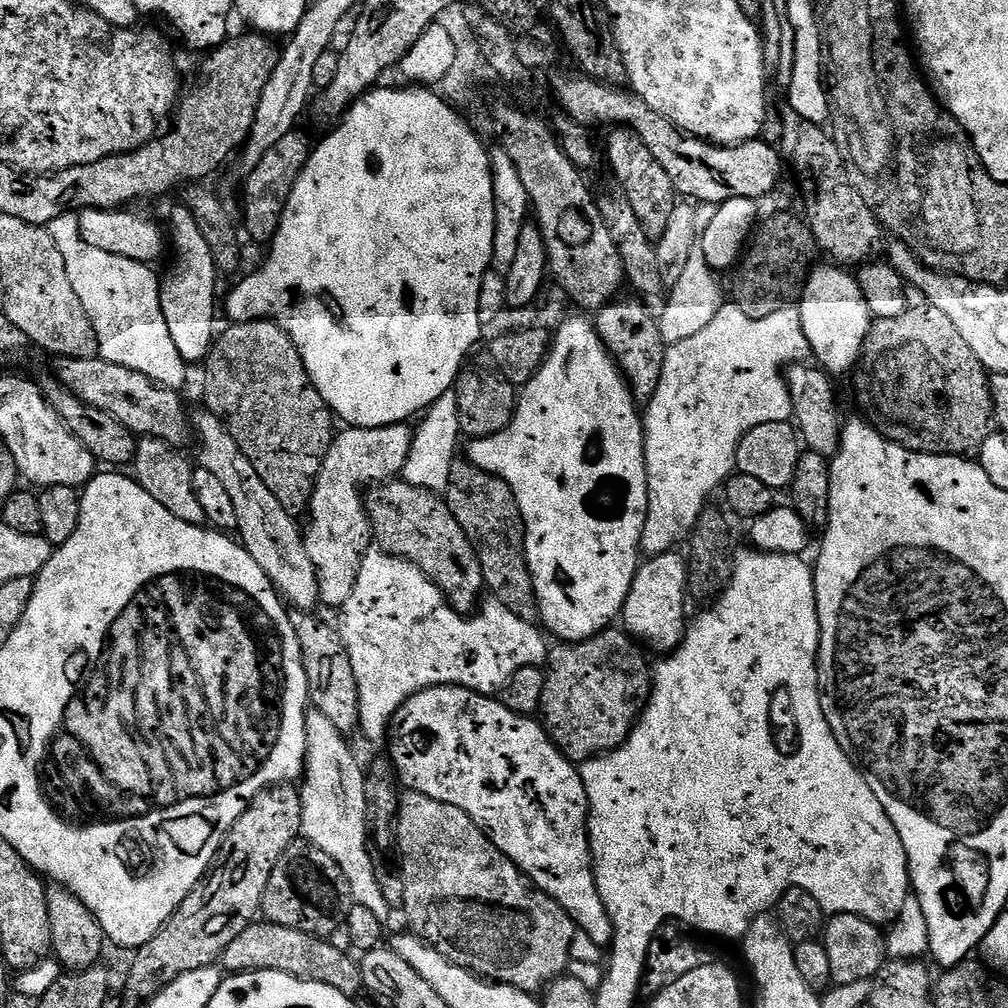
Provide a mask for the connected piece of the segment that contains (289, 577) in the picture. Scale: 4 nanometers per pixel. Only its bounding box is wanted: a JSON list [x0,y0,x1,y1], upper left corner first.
[190,411,320,610]

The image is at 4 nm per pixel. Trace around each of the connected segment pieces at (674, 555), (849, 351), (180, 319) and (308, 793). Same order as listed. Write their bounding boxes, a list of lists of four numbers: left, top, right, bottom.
[[622,551,689,654],[798,266,874,378],[160,204,216,363],[299,710,390,921]]

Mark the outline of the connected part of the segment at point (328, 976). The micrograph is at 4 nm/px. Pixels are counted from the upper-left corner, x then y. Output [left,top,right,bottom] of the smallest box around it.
[218,922,362,998]

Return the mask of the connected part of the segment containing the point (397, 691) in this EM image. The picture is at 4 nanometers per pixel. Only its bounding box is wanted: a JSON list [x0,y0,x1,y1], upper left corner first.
[338,547,550,741]

